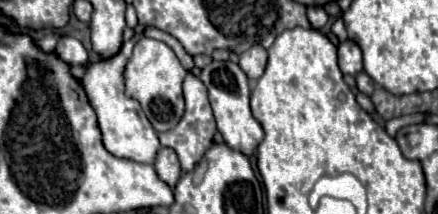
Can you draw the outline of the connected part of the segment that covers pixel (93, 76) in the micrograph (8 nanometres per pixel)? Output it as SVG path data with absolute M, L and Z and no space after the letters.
M134 40L124 46L116 56L108 58L108 60L94 60L90 64L90 68L86 70L84 78L80 80L80 84L86 90L88 102L94 108L96 116L98 116L98 124L102 130L102 140L108 152L112 152L114 156L120 158L130 158L136 162L144 162L144 164L152 164L158 150L160 150L160 140L156 130L152 128L152 124L146 120L146 116L142 116L142 108L138 104L138 100L128 98L124 94L124 78L122 78L122 70L132 54L132 46Z

